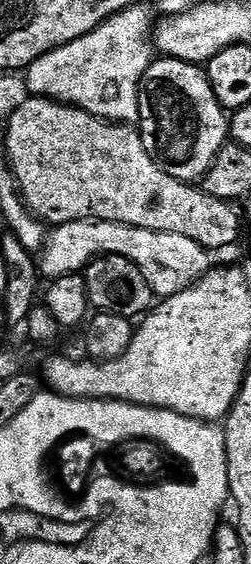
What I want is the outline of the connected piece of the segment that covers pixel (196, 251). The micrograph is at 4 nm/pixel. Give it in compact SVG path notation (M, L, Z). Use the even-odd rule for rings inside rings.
M92 221L69 222L63 226L54 226L46 235L46 243L37 255L36 265L43 279L53 280L69 274L82 274L93 260L106 255L126 257L128 261L138 266L159 299L179 294L212 269L211 251L196 244L196 240L188 240L188 236L152 232L115 222Z

